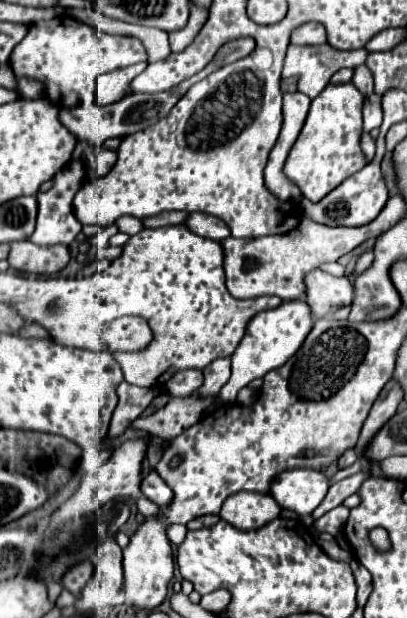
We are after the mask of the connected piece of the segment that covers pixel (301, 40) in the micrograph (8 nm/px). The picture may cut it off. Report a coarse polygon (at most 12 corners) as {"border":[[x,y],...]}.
{"border":[[322,23],[300,25],[290,39],[294,45],[326,43]]}

